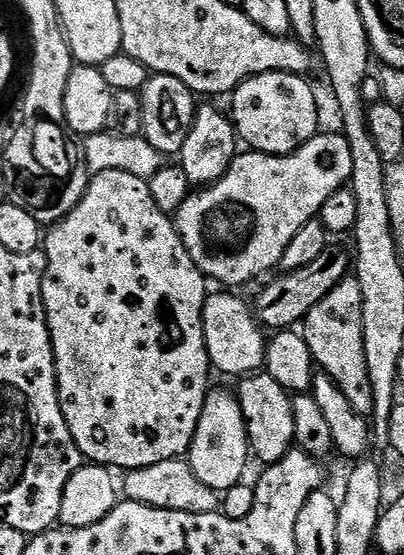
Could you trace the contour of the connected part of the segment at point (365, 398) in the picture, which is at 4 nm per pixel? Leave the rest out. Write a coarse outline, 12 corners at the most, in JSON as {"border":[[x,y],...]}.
{"border":[[344,278],[301,323],[315,365],[371,416],[362,292]]}

